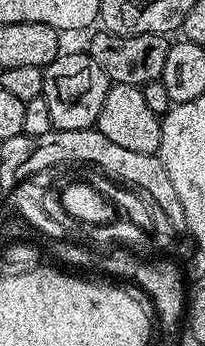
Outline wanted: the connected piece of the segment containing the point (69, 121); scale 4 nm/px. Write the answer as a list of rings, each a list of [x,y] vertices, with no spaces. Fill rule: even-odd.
[[[77,51],[58,55],[54,63],[44,68],[42,97],[51,109],[51,121],[54,128],[59,131],[67,129],[87,129],[96,124],[99,109],[103,109],[103,97],[107,97],[111,81],[103,69],[88,53],[81,55]]]

